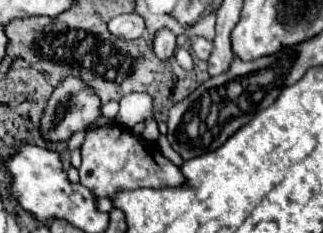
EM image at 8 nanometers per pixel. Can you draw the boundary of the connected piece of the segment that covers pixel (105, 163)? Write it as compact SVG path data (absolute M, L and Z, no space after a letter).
M118 124L86 130L86 138L80 146L80 152L80 184L92 190L96 198L112 196L116 190L122 188L178 188L186 184L186 178L180 172L180 168L174 166L166 156L162 156L156 142L148 142L142 136L136 136L132 130Z

